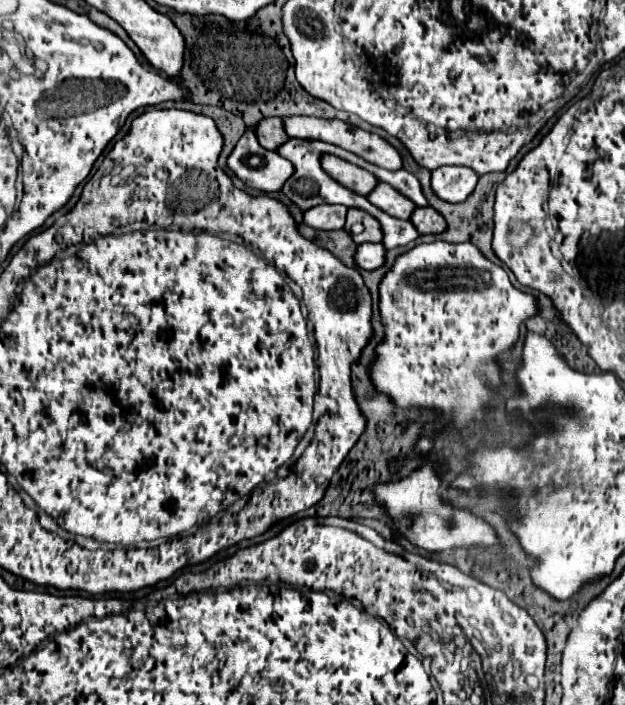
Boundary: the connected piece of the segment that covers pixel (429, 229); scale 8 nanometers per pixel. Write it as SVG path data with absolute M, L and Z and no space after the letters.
M418 207L418 209L412 213L412 223L414 223L414 227L416 227L422 235L426 235L426 233L438 235L438 233L446 231L444 217L442 217L436 209L432 209L432 207Z

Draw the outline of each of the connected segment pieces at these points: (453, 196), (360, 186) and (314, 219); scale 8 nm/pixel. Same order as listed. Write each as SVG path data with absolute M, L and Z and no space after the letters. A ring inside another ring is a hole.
M440 167L432 171L434 193L448 203L462 203L474 191L478 175L468 167Z
M324 155L322 157L322 167L338 183L342 183L344 187L348 187L348 189L352 189L352 191L356 191L358 195L364 195L364 197L370 195L372 189L378 185L378 179L370 171L366 171L358 165L352 165L344 159L338 159L334 155Z
M318 205L304 211L304 221L314 229L342 229L346 211L344 205Z

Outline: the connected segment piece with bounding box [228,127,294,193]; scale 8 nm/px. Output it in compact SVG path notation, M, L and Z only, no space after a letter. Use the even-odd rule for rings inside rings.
M248 127L232 155L228 157L228 167L252 189L274 193L284 187L290 179L294 167L276 151L260 147L256 139L256 129Z

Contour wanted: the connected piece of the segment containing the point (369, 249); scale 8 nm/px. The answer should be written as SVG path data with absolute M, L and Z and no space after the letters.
M382 243L358 245L356 263L360 269L368 269L368 271L382 267L386 263L386 247Z

